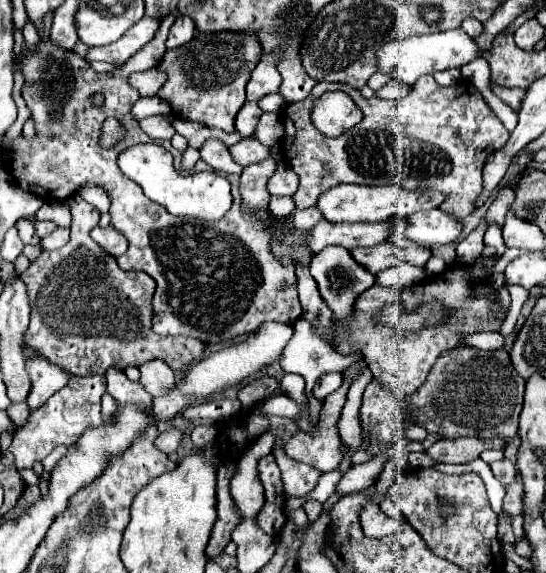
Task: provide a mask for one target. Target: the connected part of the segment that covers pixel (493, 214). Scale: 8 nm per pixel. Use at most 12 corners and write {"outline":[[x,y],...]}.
{"outline":[[516,183],[499,189],[486,213],[488,223],[504,225],[516,199]]}

